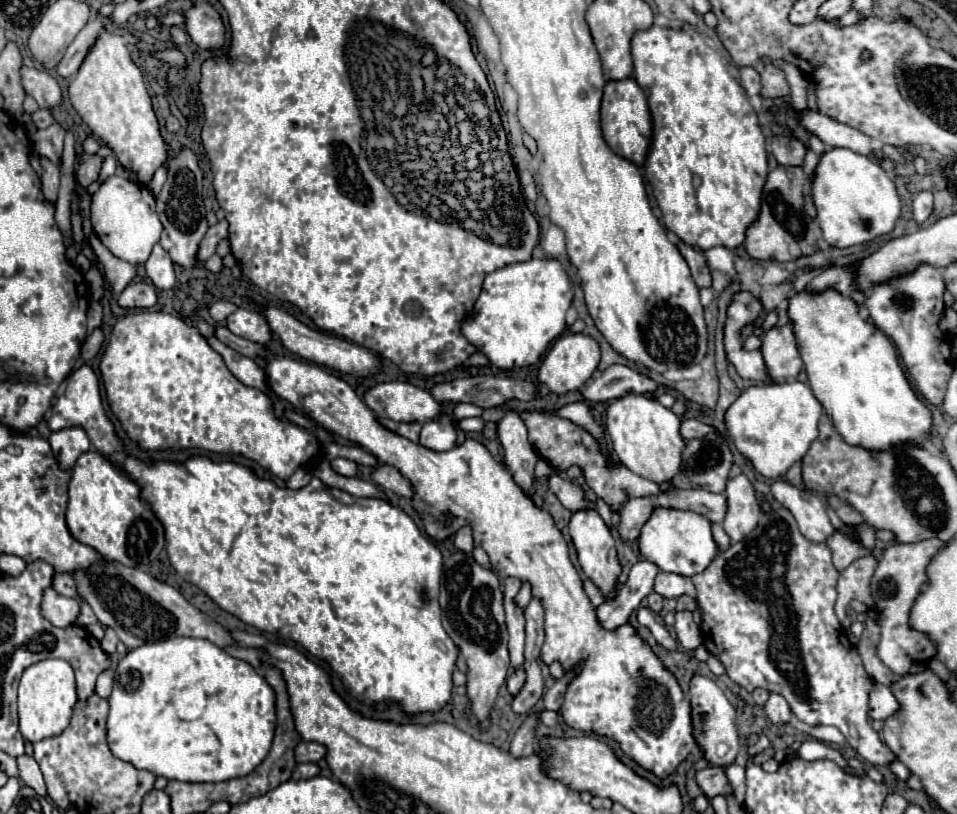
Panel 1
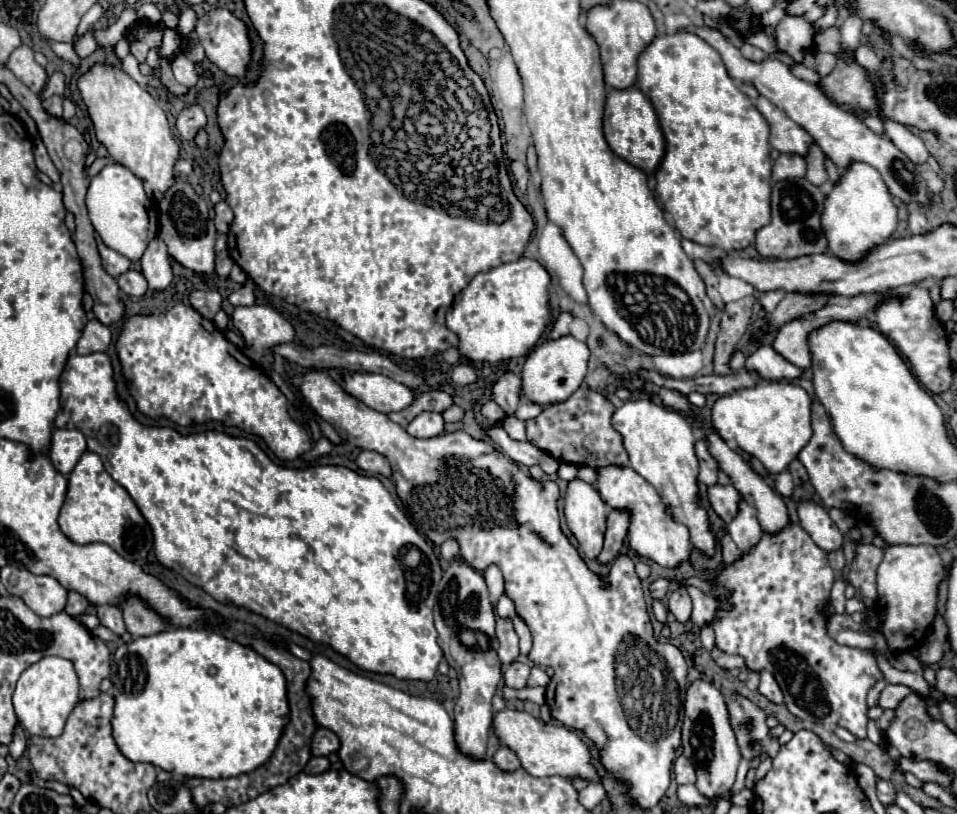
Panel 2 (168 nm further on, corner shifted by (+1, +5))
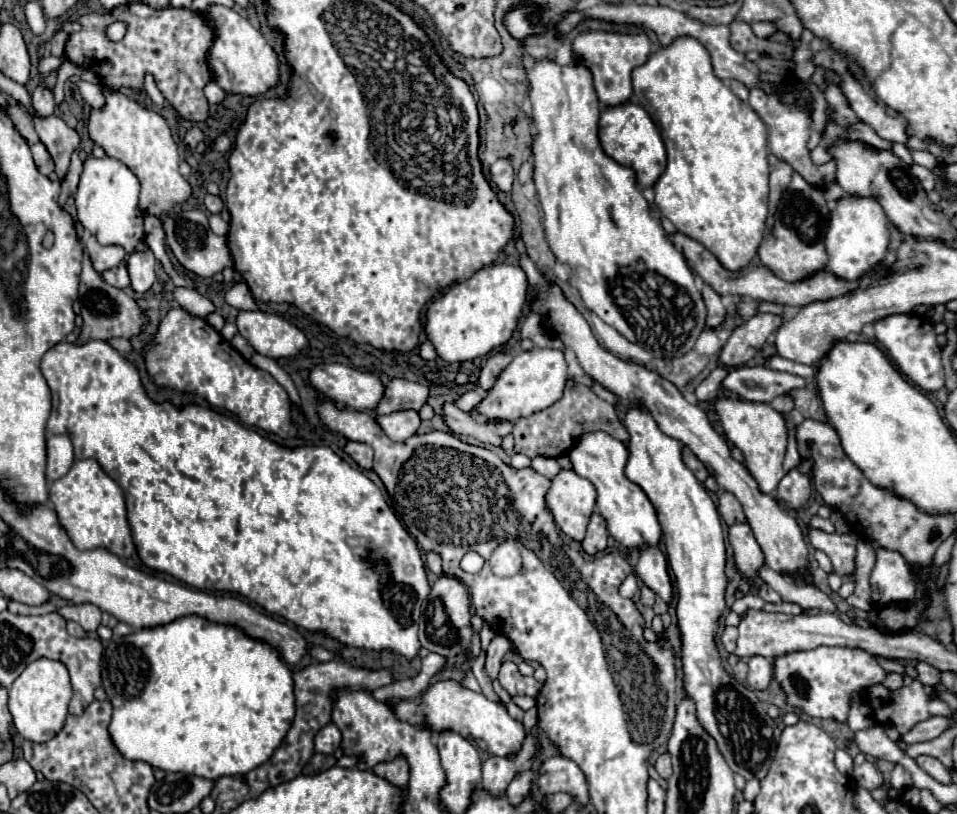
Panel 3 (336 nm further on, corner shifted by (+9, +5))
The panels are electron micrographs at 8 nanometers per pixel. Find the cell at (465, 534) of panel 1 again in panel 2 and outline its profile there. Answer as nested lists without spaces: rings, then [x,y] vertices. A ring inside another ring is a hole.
[[[447,539],[447,541],[441,545],[441,555],[443,555],[447,561],[455,559],[455,557],[459,555],[459,543],[457,543],[457,539]]]

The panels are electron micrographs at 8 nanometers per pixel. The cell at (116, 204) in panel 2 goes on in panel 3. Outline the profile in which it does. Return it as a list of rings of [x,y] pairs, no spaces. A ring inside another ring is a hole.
[[[87,157],[83,163],[81,181],[75,193],[77,219],[83,229],[97,237],[101,245],[121,245],[127,253],[133,253],[135,245],[143,241],[143,213],[137,207],[139,181],[135,173],[117,159],[111,157]]]

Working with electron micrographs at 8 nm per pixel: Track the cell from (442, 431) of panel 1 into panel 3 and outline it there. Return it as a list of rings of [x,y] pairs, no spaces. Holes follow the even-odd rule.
[[[395,411],[389,415],[377,415],[375,421],[383,429],[383,433],[393,441],[405,441],[417,433],[421,419],[417,411]]]

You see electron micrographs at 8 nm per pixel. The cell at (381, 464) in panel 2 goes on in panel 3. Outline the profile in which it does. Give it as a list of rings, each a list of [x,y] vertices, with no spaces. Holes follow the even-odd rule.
[[[347,441],[345,445],[345,453],[363,469],[371,469],[371,463],[373,463],[373,449],[365,443],[359,443],[359,441]]]

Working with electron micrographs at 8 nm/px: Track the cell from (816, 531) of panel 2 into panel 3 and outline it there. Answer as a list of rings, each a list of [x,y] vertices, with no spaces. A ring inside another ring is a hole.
[[[807,529],[809,541],[813,549],[821,549],[833,563],[833,571],[841,577],[851,577],[855,571],[855,549],[857,549],[857,535],[829,535],[819,529]]]

